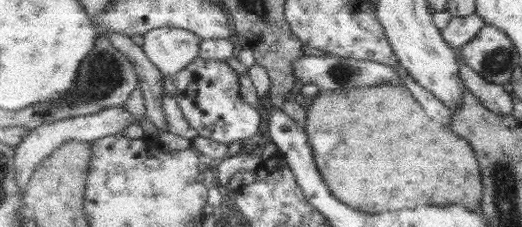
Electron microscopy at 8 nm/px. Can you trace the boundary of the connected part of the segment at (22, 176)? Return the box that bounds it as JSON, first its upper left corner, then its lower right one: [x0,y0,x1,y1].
[16,107,138,193]

